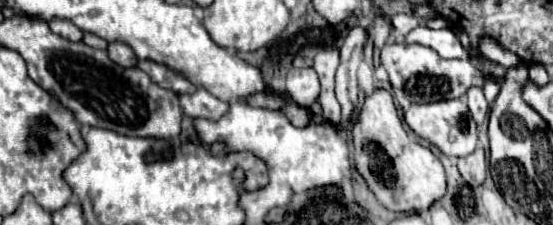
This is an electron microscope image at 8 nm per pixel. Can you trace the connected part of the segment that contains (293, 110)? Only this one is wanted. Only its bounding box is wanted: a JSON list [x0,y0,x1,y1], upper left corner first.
[283,103,311,127]

